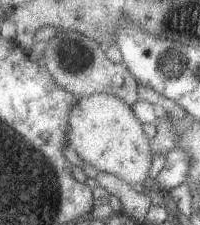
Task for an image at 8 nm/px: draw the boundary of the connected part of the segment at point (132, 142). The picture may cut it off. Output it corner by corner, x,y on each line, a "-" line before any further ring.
95,93
80,98
72,111
71,125
72,147
81,159
95,166
100,173
117,175
129,183
151,182
151,169
155,161
153,140
145,131
145,124
135,109
115,94

